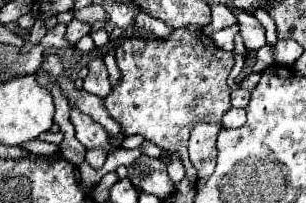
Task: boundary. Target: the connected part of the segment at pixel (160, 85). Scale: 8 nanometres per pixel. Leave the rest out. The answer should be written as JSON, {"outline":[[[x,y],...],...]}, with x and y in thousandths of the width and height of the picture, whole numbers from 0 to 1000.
{"outline":[[[569,148],[536,187],[477,187],[464,167],[418,167],[379,236],[379,315],[399,355],[392,414],[346,473],[340,522],[373,581],[399,660],[458,660],[477,690],[503,700],[536,749],[569,749],[601,808],[608,867],[641,887],[641,828],[614,788],[614,670],[621,621],[647,601],[647,581],[725,581],[732,552],[758,522],[752,512],[752,433],[739,384],[765,325],[758,256],[719,246],[686,177],[667,158],[614,158],[614,148]]]}

